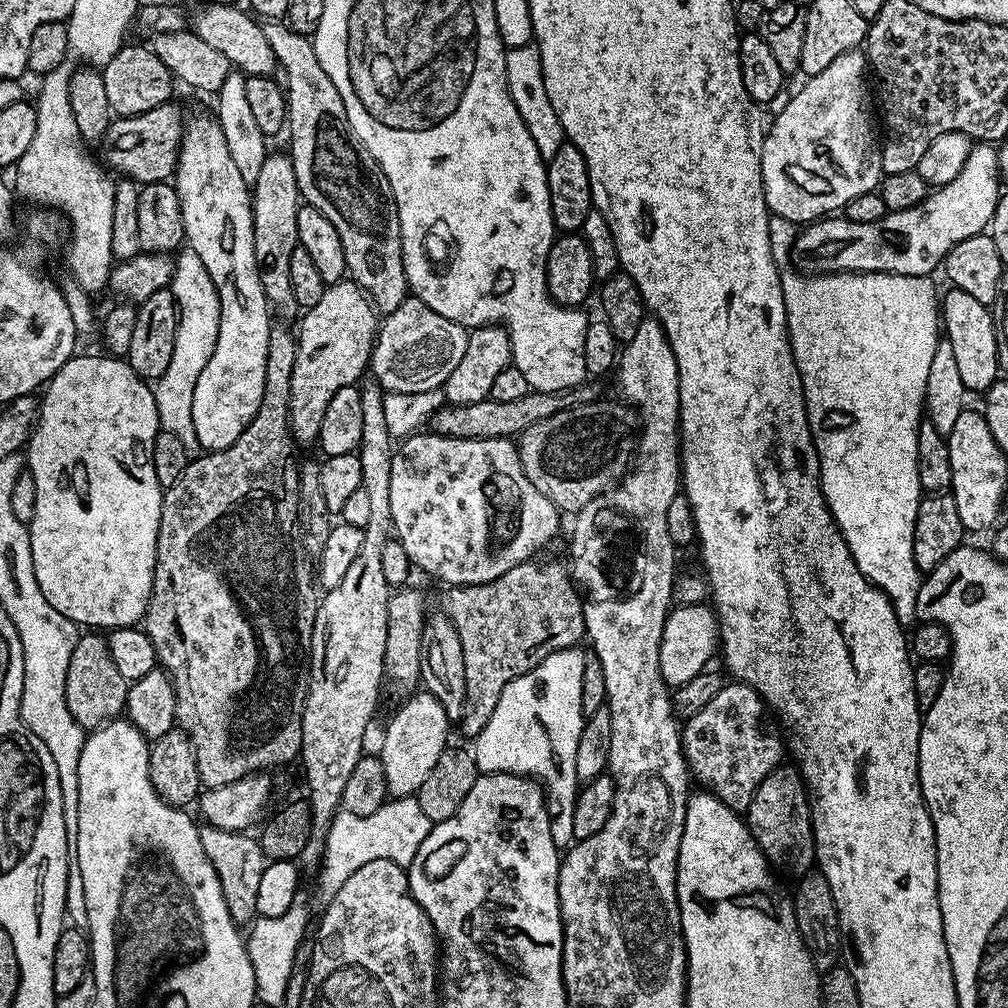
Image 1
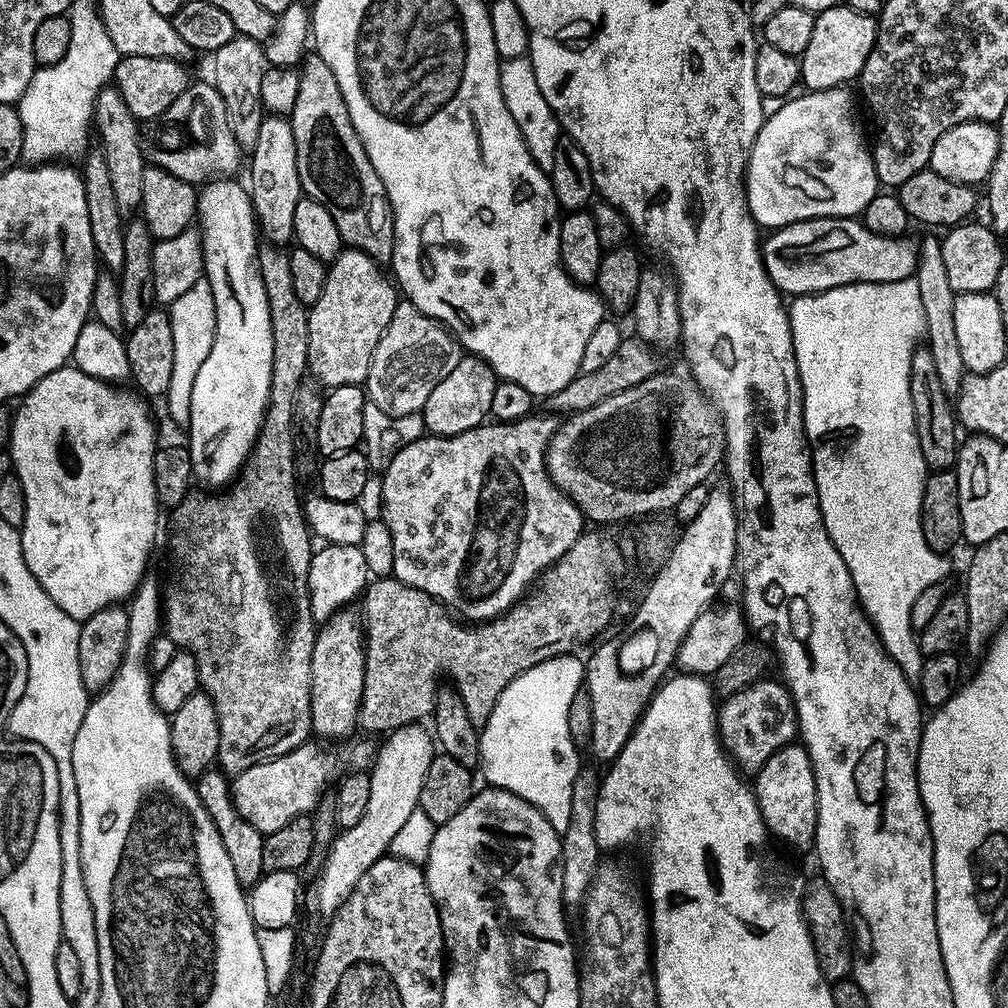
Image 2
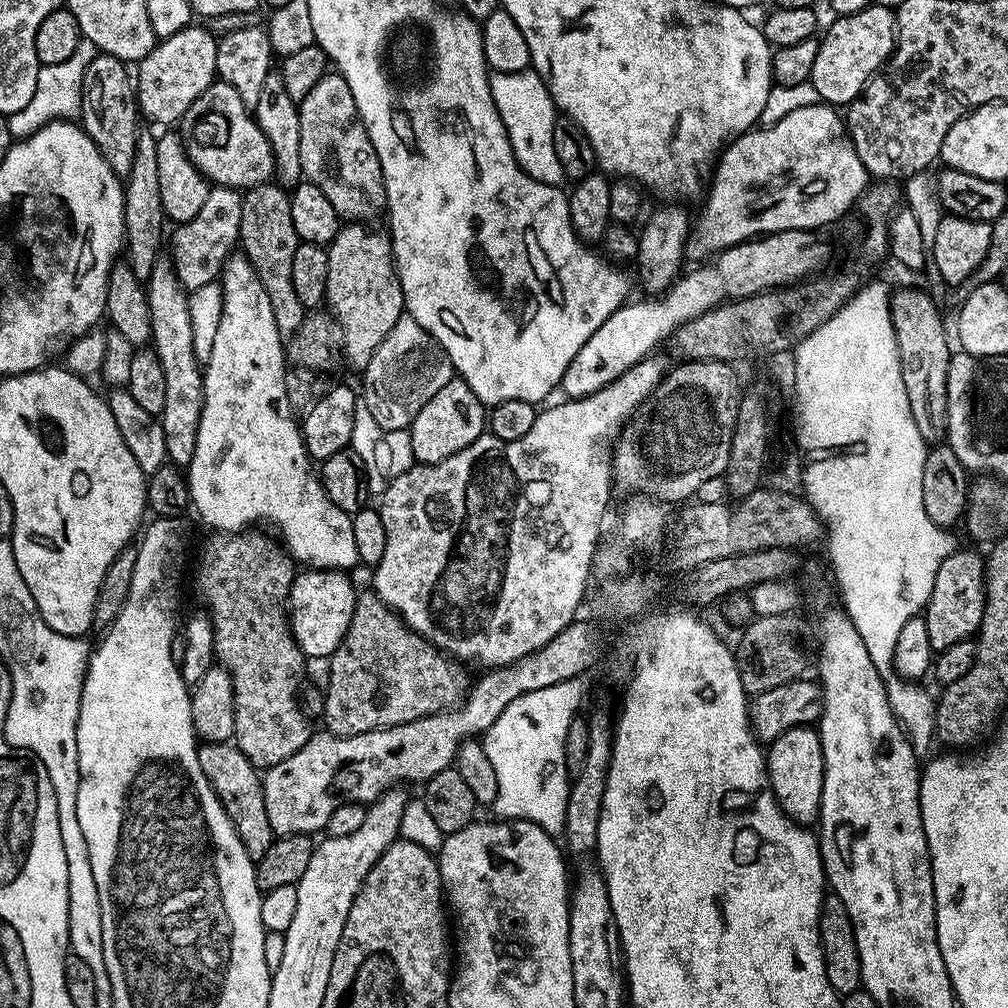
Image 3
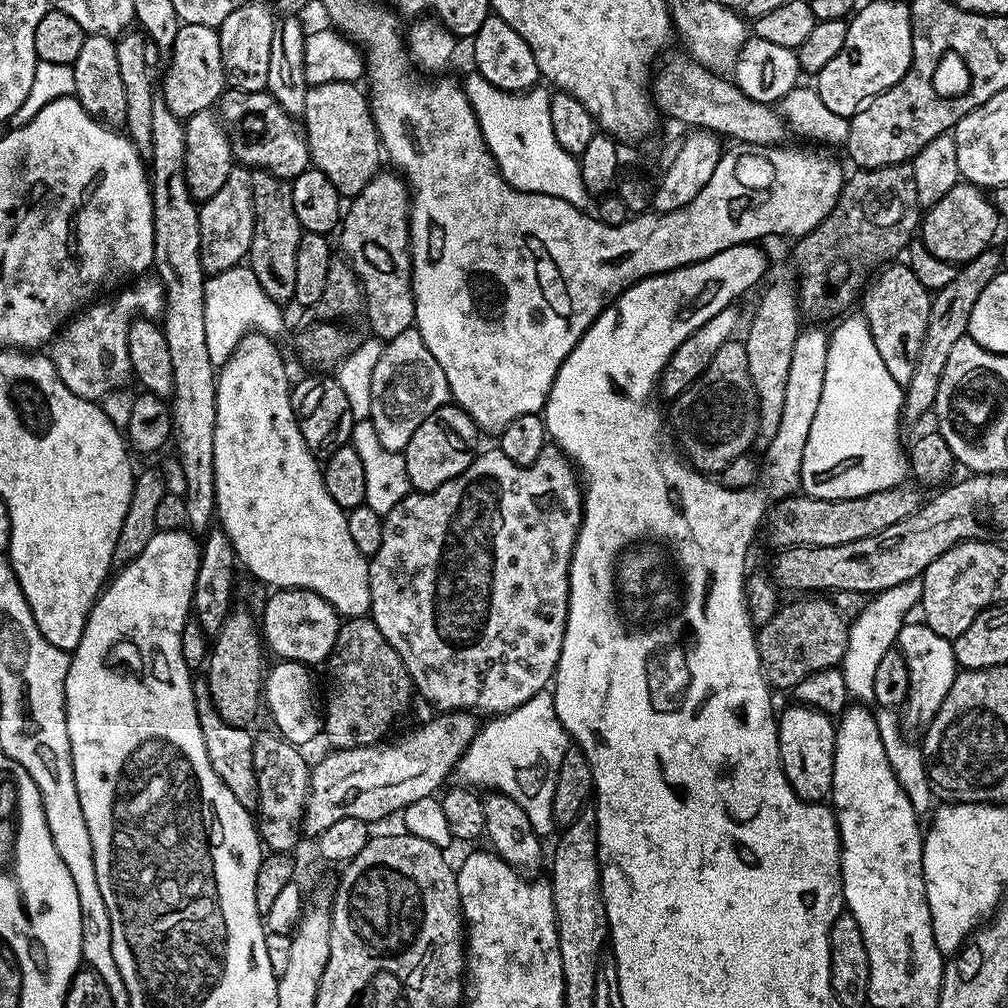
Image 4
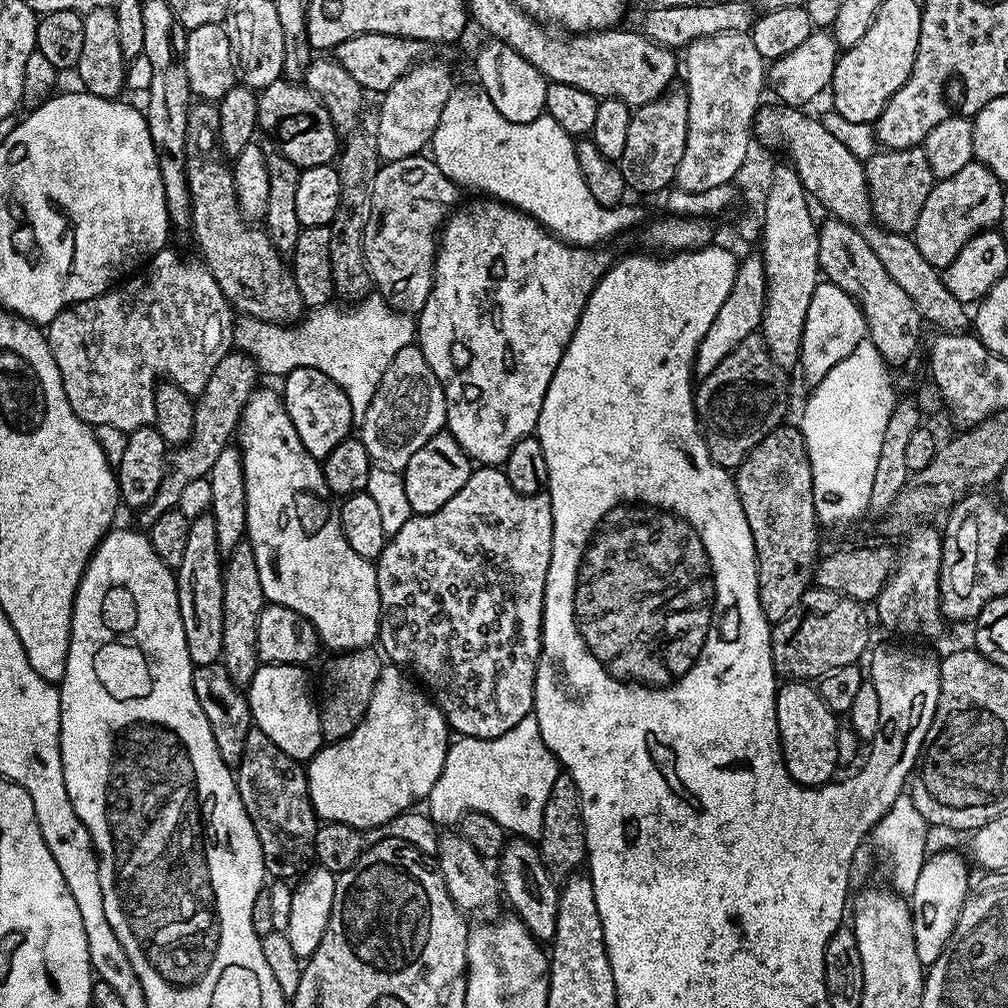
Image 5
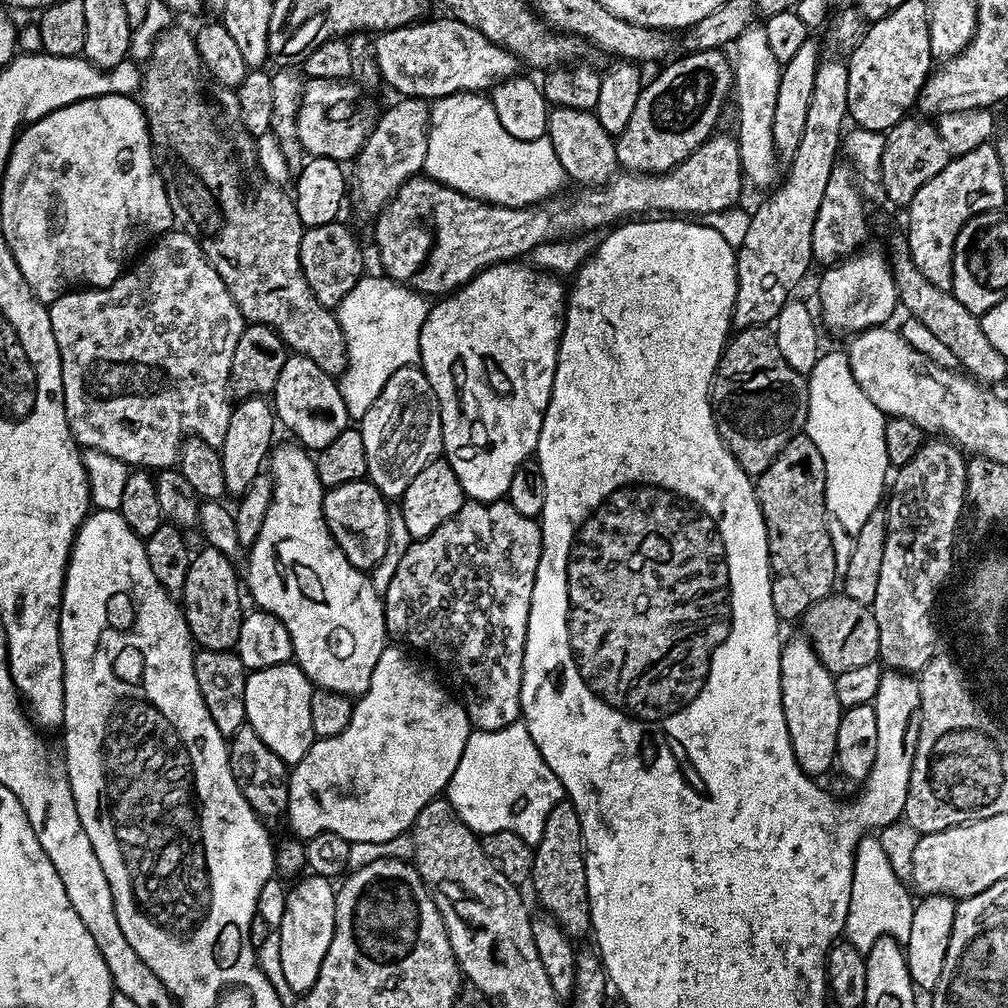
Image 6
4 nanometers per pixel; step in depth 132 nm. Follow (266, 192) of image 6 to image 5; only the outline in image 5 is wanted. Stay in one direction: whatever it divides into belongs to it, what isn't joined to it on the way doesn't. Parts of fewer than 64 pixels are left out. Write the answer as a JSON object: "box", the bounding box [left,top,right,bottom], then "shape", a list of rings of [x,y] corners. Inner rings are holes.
{"box":[186,102,305,325],"shape":[[[196,102],[188,109],[186,178],[192,203],[190,233],[200,247],[203,263],[208,265],[222,294],[237,313],[269,320],[272,324],[291,325],[305,311],[302,294],[294,286],[291,267],[272,245],[268,233],[240,212],[232,169],[218,147],[214,126],[219,123],[220,110],[215,103]]]}

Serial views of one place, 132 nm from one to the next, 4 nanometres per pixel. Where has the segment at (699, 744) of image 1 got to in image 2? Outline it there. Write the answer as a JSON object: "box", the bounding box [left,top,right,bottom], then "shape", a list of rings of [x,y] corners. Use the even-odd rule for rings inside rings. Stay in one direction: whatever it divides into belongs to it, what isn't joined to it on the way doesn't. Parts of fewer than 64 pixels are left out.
{"box":[716,679,798,774],"shape":[[[772,679],[759,680],[757,684],[746,686],[746,690],[738,690],[732,696],[723,697],[716,714],[716,726],[724,751],[744,774],[760,772],[770,759],[770,754],[793,743],[798,736],[796,707],[792,695],[779,679]]]}

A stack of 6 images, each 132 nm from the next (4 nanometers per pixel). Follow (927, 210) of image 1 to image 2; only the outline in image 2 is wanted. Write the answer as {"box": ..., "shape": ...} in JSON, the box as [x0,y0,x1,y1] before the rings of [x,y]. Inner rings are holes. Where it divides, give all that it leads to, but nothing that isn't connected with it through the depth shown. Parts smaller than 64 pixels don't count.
{"box":[762,216,918,294],"shape":[[[819,216],[813,220],[803,220],[775,229],[772,236],[763,241],[762,255],[770,282],[782,293],[811,294],[825,292],[847,284],[881,284],[909,279],[916,270],[918,248],[908,238],[874,234],[863,222],[856,218],[842,216]]]}

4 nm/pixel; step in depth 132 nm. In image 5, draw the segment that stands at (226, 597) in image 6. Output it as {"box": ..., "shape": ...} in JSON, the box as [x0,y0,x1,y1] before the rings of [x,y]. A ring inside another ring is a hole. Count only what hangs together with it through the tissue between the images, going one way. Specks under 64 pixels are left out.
{"box":[175,514,224,665],"shape":[[[210,514],[191,519],[190,534],[186,537],[186,550],[182,562],[175,568],[178,610],[182,614],[182,630],[186,630],[186,650],[193,665],[214,664],[222,657],[222,582],[224,563],[218,546],[218,533]]]}

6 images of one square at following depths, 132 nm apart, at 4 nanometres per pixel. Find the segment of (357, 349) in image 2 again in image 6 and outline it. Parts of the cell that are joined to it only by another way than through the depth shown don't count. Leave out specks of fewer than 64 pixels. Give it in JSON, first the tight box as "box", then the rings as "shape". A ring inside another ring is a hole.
{"box":[375,134,746,298],"shape":[[[713,134],[708,140],[698,146],[698,150],[694,150],[694,154],[690,154],[690,158],[686,158],[678,166],[674,166],[669,172],[658,172],[649,174],[647,172],[625,172],[612,177],[606,184],[600,185],[598,188],[581,187],[576,190],[573,196],[564,196],[565,194],[557,194],[549,196],[547,200],[541,200],[539,204],[528,204],[525,208],[507,208],[501,204],[488,204],[484,200],[479,200],[473,196],[462,194],[458,190],[454,190],[450,186],[446,186],[442,182],[432,180],[423,174],[410,177],[397,193],[390,198],[389,202],[375,217],[376,222],[376,248],[380,251],[380,264],[383,275],[390,280],[395,280],[397,284],[405,285],[420,293],[425,298],[443,298],[456,289],[461,288],[468,280],[472,280],[479,272],[485,272],[491,264],[507,264],[509,262],[519,261],[521,258],[527,257],[530,250],[534,250],[534,246],[539,244],[549,244],[552,240],[567,240],[575,238],[586,232],[595,232],[597,230],[607,229],[609,226],[619,225],[621,222],[627,221],[629,218],[639,217],[641,214],[679,214],[684,218],[708,218],[711,212],[724,212],[727,208],[732,208],[736,204],[736,199],[740,196],[740,191],[746,185],[746,177],[742,170],[742,162],[740,161],[740,143],[736,141],[735,135],[719,136]]]}

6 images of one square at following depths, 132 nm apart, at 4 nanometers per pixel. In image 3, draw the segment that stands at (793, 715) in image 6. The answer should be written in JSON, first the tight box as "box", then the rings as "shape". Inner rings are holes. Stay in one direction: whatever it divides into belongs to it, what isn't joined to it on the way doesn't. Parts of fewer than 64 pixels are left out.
{"box":[767,727,824,826],"shape":[[[815,727],[791,728],[772,744],[767,745],[768,777],[778,806],[796,824],[812,826],[820,819],[822,786],[824,785],[824,759],[820,733]]]}

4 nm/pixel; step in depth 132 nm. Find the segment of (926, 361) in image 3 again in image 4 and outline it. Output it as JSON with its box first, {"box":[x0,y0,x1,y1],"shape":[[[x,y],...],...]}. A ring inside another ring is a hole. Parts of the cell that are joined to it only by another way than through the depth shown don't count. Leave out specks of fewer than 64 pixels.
{"box":[862,262,932,386],"shape":[[[893,262],[875,273],[874,279],[863,289],[862,304],[863,300],[862,315],[870,326],[874,346],[878,346],[878,354],[882,354],[886,370],[890,370],[890,378],[902,386],[908,385],[914,375],[922,338],[926,334],[926,322],[932,305],[929,288],[914,278],[907,263]]]}

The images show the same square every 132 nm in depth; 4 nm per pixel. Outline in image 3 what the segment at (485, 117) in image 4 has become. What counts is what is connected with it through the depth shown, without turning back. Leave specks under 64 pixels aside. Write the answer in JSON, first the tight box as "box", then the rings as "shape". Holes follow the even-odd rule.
{"box":[488,70,566,185],"shape":[[[531,70],[492,72],[488,81],[494,106],[498,106],[498,114],[506,126],[506,134],[510,138],[518,166],[522,166],[522,170],[538,182],[563,185],[566,177],[562,162],[558,162],[558,154],[554,154],[554,126],[558,119],[558,109],[542,78]]]}

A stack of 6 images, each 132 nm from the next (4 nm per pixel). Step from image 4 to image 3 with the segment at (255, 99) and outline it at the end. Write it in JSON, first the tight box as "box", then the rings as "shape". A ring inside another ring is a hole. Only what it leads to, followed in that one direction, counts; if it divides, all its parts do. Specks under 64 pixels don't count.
{"box":[178,79,276,190],"shape":[[[222,79],[202,90],[198,98],[178,121],[178,131],[188,151],[190,162],[213,185],[221,188],[247,190],[269,183],[276,175],[274,154],[266,134],[258,126],[255,115],[238,98],[238,90]]]}

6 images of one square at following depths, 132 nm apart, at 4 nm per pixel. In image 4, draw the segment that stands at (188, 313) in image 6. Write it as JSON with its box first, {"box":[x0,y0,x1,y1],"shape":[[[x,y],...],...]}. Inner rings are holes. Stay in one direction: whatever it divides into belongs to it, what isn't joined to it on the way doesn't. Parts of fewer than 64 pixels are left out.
{"box":[50,275,164,402],"shape":[[[145,275],[133,284],[136,285],[118,293],[113,300],[97,299],[89,303],[79,315],[69,319],[51,341],[50,359],[58,370],[58,378],[62,378],[68,389],[82,398],[100,402],[127,385],[124,383],[132,376],[128,353],[128,331],[132,321],[156,318],[164,311],[164,287],[155,275]]]}

